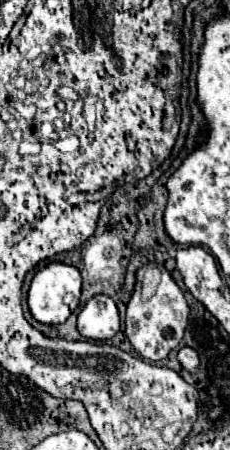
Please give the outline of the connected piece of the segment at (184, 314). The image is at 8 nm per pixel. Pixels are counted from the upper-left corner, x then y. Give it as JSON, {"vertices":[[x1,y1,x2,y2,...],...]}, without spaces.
{"vertices":[[148,263,138,271,136,285,138,287,132,293,126,309,126,337,140,357,148,361,160,361,182,341,190,309,172,275,156,263]]}

